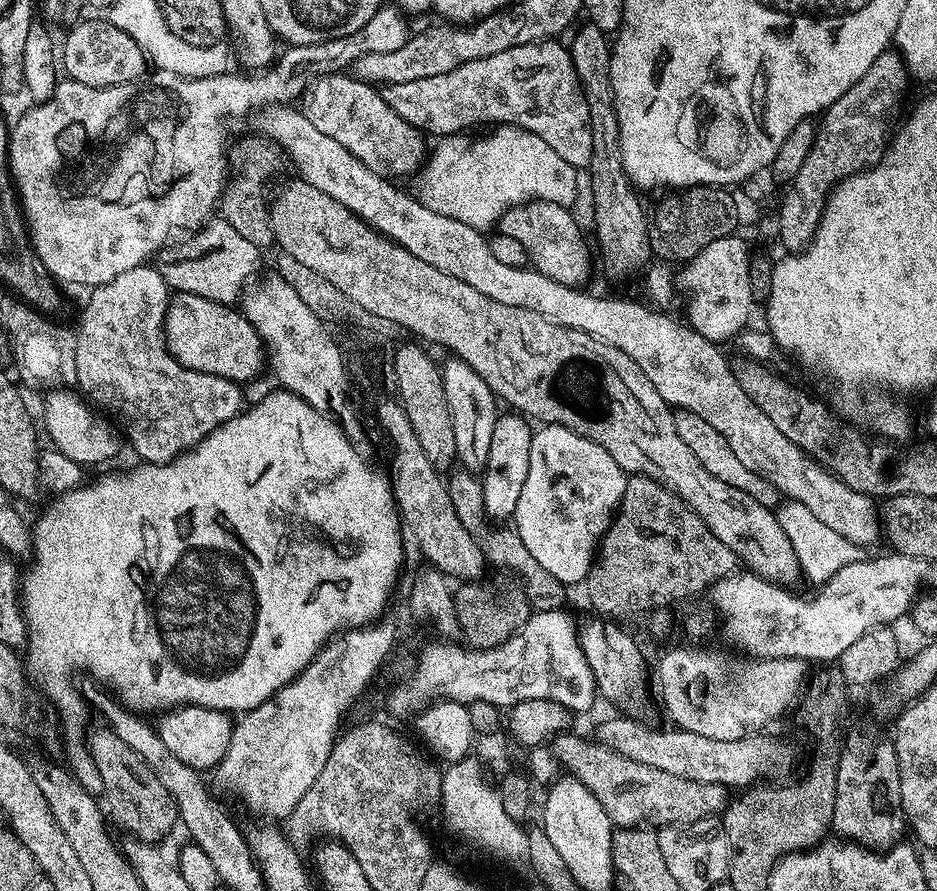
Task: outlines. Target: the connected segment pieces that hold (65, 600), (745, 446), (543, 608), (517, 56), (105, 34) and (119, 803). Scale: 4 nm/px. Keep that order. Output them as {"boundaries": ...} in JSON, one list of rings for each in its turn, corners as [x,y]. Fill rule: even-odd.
{"boundaries":[[[[275,391],[248,414],[216,428],[203,443],[179,460],[169,464],[144,462],[139,465],[141,468],[125,476],[108,478],[90,488],[57,495],[48,516],[42,517],[36,528],[34,524],[31,529],[32,545],[35,549],[40,548],[40,604],[52,612],[52,616],[42,617],[40,629],[31,633],[32,649],[26,655],[26,671],[43,699],[53,700],[60,707],[59,719],[69,737],[80,736],[80,727],[89,712],[83,695],[72,689],[75,672],[89,672],[94,679],[104,680],[103,687],[136,714],[152,712],[155,708],[179,710],[185,706],[243,714],[262,706],[295,680],[337,634],[350,628],[365,627],[385,615],[384,607],[392,596],[392,583],[399,578],[400,567],[404,564],[404,540],[400,537],[402,521],[393,487],[360,457],[363,456],[361,449],[346,439],[333,417],[314,410],[293,392]]],[[[299,107],[265,108],[260,118],[259,131],[269,137],[273,144],[280,147],[290,164],[300,171],[299,179],[303,183],[322,190],[322,194],[330,194],[334,202],[342,202],[346,210],[350,210],[361,220],[366,221],[370,227],[387,236],[393,244],[401,244],[406,250],[410,250],[410,254],[414,254],[414,258],[422,258],[422,262],[430,262],[430,266],[438,266],[438,270],[474,286],[474,290],[486,294],[486,298],[494,298],[494,302],[506,302],[506,306],[522,306],[526,310],[534,310],[534,314],[542,314],[542,318],[558,322],[558,326],[570,326],[570,330],[582,330],[622,350],[622,354],[638,362],[642,374],[646,374],[646,378],[654,382],[658,394],[662,394],[665,402],[673,409],[685,408],[698,414],[698,418],[704,419],[705,422],[710,422],[710,426],[714,426],[714,430],[718,430],[718,434],[722,434],[722,438],[730,442],[730,450],[734,450],[742,466],[746,466],[746,470],[758,474],[766,482],[773,484],[781,497],[802,503],[821,522],[826,522],[831,529],[844,535],[849,544],[864,546],[864,544],[874,543],[879,536],[881,539],[882,524],[878,519],[877,505],[876,508],[872,505],[875,504],[873,497],[859,493],[858,490],[852,490],[827,466],[813,459],[794,442],[790,442],[790,439],[786,438],[785,434],[782,434],[774,423],[766,418],[762,410],[754,402],[750,402],[750,398],[746,398],[746,390],[738,386],[732,373],[729,357],[726,358],[720,353],[719,343],[702,338],[702,334],[698,334],[687,323],[679,324],[672,317],[666,316],[665,311],[655,310],[647,303],[644,305],[634,300],[615,300],[612,296],[591,296],[590,293],[584,292],[583,287],[571,288],[562,282],[554,282],[554,278],[546,278],[546,274],[535,271],[531,267],[515,268],[498,262],[498,258],[494,258],[494,250],[489,237],[481,229],[471,228],[466,226],[466,222],[458,222],[454,218],[446,218],[446,214],[438,214],[430,210],[413,193],[411,196],[410,193],[395,188],[389,177],[374,174],[374,170],[362,166],[362,162],[358,162],[358,158],[354,158],[354,154],[350,154],[346,146],[334,142],[334,138],[329,138],[327,134],[322,134],[322,130],[317,130],[314,122],[310,122],[310,118],[306,118]]],[[[467,470],[453,471],[447,477],[447,485],[450,499],[454,502],[455,513],[466,526],[466,530],[470,530],[472,536],[476,540],[481,541],[481,548],[484,552],[485,561],[500,568],[502,566],[508,568],[509,572],[518,581],[520,587],[527,596],[528,604],[531,605],[533,611],[537,612],[555,612],[565,607],[567,587],[558,582],[552,574],[547,573],[545,569],[537,561],[534,556],[526,549],[526,544],[522,542],[522,538],[513,529],[508,530],[492,530],[487,532],[486,517],[484,514],[484,499],[482,498],[482,480],[477,473]]],[[[553,38],[545,40],[535,45],[534,50],[530,50],[529,45],[515,44],[510,50],[502,50],[498,54],[490,54],[483,56],[480,60],[474,62],[466,62],[462,66],[458,66],[454,70],[450,70],[447,74],[434,74],[434,78],[414,78],[414,82],[398,82],[397,84],[389,84],[379,89],[380,96],[388,103],[390,108],[402,119],[413,124],[415,128],[419,128],[425,134],[433,132],[436,138],[452,138],[463,128],[472,128],[475,124],[492,124],[488,126],[499,126],[501,124],[515,124],[517,128],[525,128],[527,132],[538,134],[538,138],[542,138],[546,142],[546,146],[550,146],[550,150],[556,153],[566,162],[570,162],[570,166],[577,170],[584,170],[589,167],[591,158],[594,155],[594,134],[591,133],[590,113],[586,102],[586,95],[583,94],[583,87],[580,85],[578,74],[575,72],[574,62],[571,60],[569,49],[563,44],[560,45],[559,39]]],[[[101,20],[80,24],[67,36],[64,54],[62,50],[62,68],[67,72],[65,75],[91,88],[137,83],[147,73],[146,55],[125,31],[119,30],[109,20]]],[[[101,726],[100,729],[97,730],[96,733],[93,734],[92,737],[86,740],[86,747],[89,752],[89,754],[93,758],[94,765],[98,768],[98,773],[102,776],[103,779],[103,785],[105,786],[105,792],[102,795],[103,799],[106,801],[108,800],[108,808],[107,811],[110,813],[112,811],[112,816],[114,819],[117,820],[118,823],[121,824],[122,827],[125,828],[126,831],[128,831],[127,835],[129,837],[135,838],[137,840],[144,841],[145,844],[156,844],[157,842],[160,842],[160,839],[163,838],[163,836],[168,836],[172,832],[172,827],[177,827],[178,824],[178,813],[176,811],[176,803],[174,802],[174,798],[170,798],[170,794],[166,790],[166,786],[162,786],[162,782],[159,778],[156,777],[155,772],[152,771],[151,768],[148,767],[147,764],[144,763],[144,760],[142,758],[138,758],[138,754],[134,754],[134,750],[130,750],[130,746],[126,746],[126,742],[122,742],[118,738],[118,734],[114,734],[111,730],[111,728],[107,726]]]]}

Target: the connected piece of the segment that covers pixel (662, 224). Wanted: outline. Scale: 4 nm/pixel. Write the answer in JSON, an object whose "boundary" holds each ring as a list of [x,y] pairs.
{"boundary":[[[695,184],[693,188],[683,190],[672,190],[656,204],[656,209],[651,209],[650,223],[648,225],[649,240],[656,240],[656,244],[651,248],[661,261],[680,260],[687,262],[693,260],[710,242],[718,242],[718,238],[726,238],[737,231],[736,211],[734,210],[734,198],[731,191],[724,186],[713,186],[710,184]]]}

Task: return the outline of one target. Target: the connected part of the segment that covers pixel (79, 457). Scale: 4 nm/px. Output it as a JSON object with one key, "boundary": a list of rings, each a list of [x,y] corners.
{"boundary":[[[72,390],[47,393],[45,400],[48,401],[44,404],[44,424],[48,427],[49,438],[52,439],[51,447],[81,466],[110,463],[119,454],[120,444],[122,445],[122,436],[117,425],[108,418],[99,420],[95,416],[97,413],[75,391],[74,393],[70,391]]]}

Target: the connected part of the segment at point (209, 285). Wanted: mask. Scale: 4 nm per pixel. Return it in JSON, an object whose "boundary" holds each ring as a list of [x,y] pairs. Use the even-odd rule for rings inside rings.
{"boundary":[[[222,218],[213,219],[203,229],[202,235],[201,240],[186,245],[177,260],[163,265],[164,280],[173,293],[201,296],[218,304],[235,305],[245,295],[244,287],[260,264],[262,249],[247,238],[242,238],[242,234],[238,234],[238,230],[234,230],[234,226]]]}

